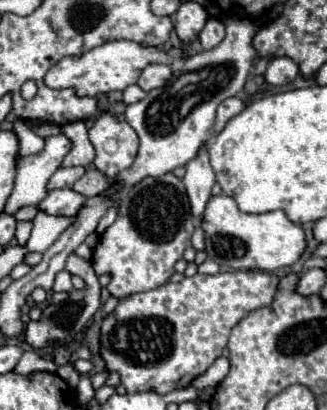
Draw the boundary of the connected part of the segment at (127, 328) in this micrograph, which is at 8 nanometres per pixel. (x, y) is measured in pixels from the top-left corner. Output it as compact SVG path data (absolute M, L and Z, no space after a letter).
M261 270L219 272L215 276L195 274L191 278L183 278L181 282L167 282L161 288L131 294L119 300L117 308L105 316L101 326L101 356L107 364L107 370L121 374L121 384L127 392L153 390L157 394L167 394L175 388L189 386L211 366L215 358L221 356L231 328L251 310L269 306L273 302L279 282L281 276Z

